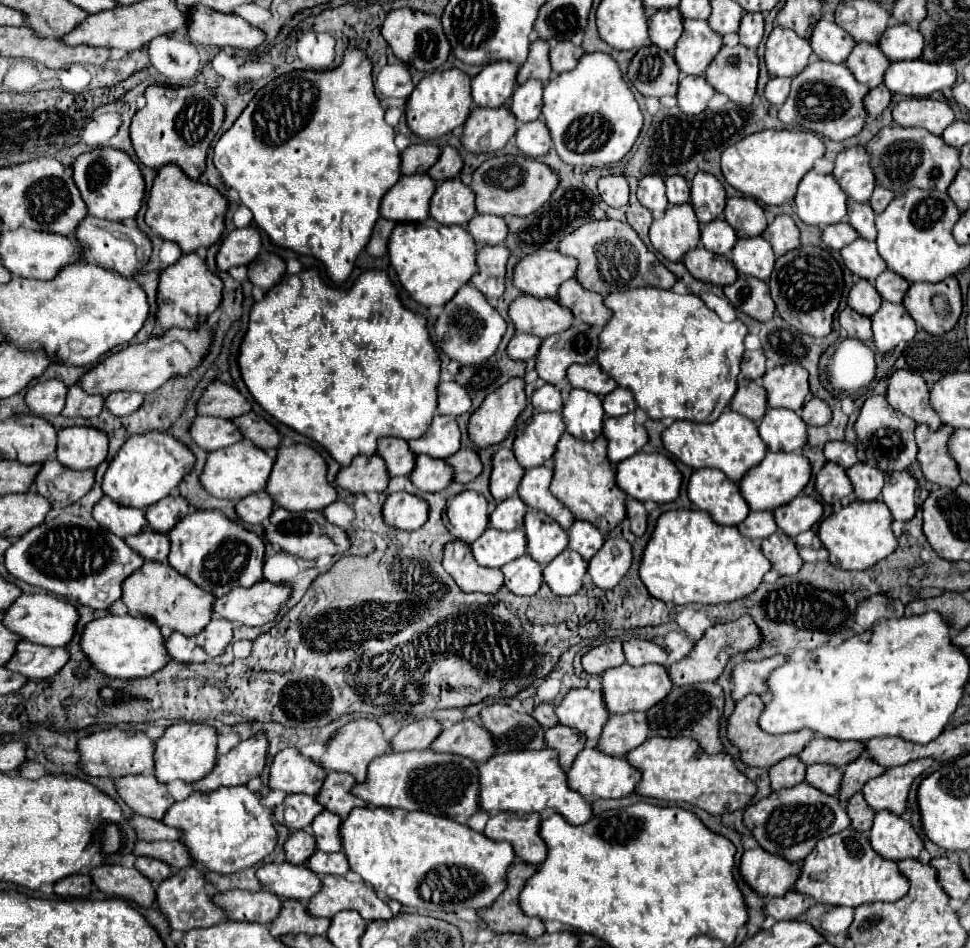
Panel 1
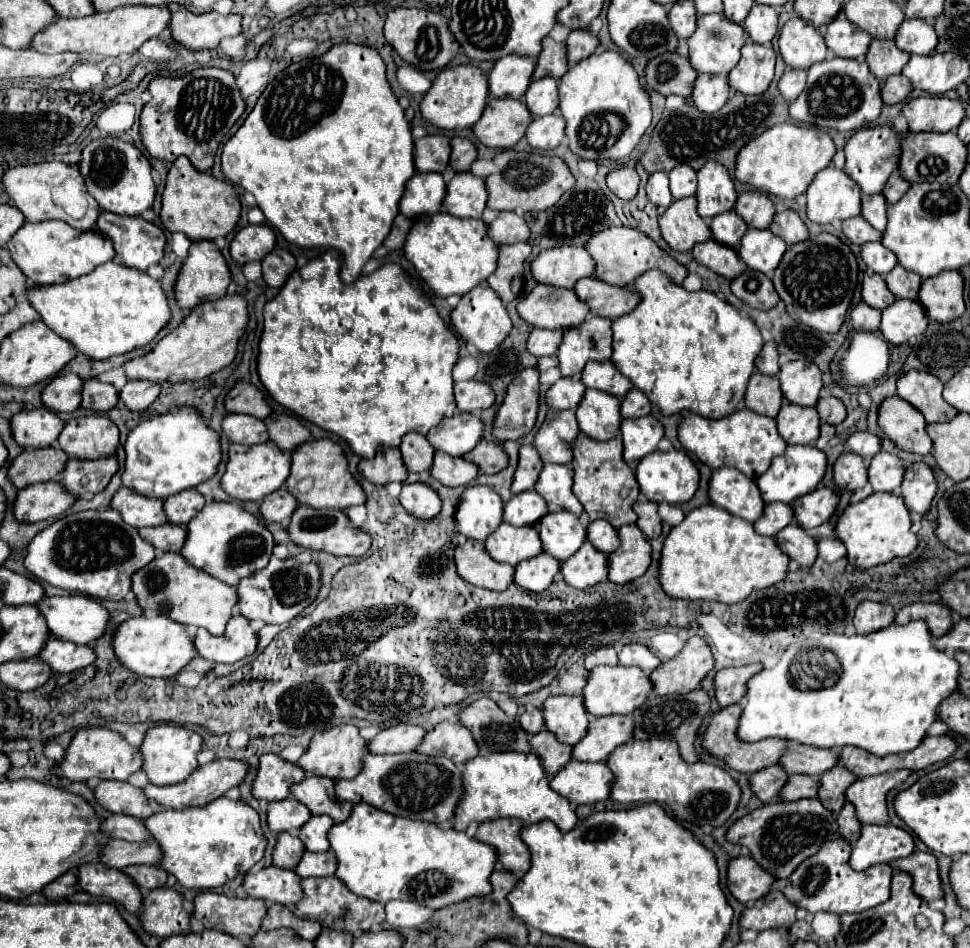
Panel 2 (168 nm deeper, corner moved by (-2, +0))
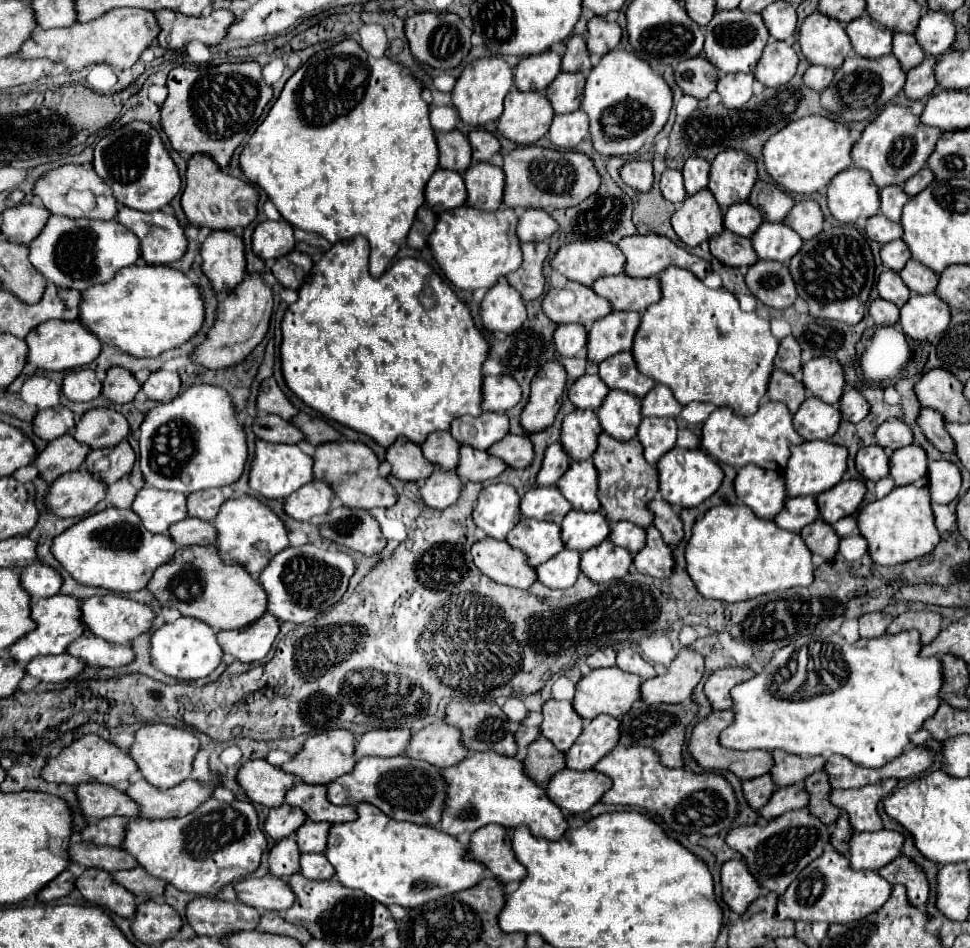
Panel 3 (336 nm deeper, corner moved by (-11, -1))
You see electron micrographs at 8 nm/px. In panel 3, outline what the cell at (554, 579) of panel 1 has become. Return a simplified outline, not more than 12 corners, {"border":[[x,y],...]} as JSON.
{"border":[[605,539],[581,553],[581,573],[595,583],[627,575],[633,555]]}

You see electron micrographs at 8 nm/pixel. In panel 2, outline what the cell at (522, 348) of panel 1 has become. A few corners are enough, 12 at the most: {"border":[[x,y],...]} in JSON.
{"border":[[534,328],[528,338],[530,354],[556,354],[564,332]]}

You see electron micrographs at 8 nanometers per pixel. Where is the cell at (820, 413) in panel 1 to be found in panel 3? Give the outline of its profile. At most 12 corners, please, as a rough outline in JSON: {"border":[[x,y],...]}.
{"border":[[855,389],[843,393],[839,411],[845,421],[859,423],[869,403]]}

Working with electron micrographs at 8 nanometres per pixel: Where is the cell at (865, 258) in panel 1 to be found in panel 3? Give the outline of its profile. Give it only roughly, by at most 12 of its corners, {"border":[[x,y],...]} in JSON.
{"border":[[901,239],[881,247],[881,261],[901,271],[911,253]]}

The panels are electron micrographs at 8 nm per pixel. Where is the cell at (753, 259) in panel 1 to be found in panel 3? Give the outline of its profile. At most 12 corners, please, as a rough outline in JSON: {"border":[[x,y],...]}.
{"border":[[761,223],[751,237],[763,261],[787,263],[803,239],[783,223]]}

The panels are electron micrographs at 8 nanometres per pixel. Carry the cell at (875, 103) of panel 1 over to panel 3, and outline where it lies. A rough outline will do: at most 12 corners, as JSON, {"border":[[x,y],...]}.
{"border":[[925,57],[919,67],[907,71],[903,93],[919,101],[935,89],[931,65]]}

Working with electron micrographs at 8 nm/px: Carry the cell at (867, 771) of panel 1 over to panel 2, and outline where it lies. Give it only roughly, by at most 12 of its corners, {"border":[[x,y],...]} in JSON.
{"border":[[840,764],[818,778],[818,800],[840,812],[854,776]]}

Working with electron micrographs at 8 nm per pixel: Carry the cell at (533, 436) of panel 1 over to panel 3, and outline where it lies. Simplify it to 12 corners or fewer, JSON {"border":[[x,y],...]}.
{"border":[[595,411],[565,415],[561,447],[569,461],[585,461],[601,433]]}

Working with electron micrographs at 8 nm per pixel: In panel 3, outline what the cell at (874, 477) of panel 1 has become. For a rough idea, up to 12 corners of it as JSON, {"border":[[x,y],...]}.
{"border":[[921,447],[897,449],[889,459],[895,487],[911,485],[927,473]]}

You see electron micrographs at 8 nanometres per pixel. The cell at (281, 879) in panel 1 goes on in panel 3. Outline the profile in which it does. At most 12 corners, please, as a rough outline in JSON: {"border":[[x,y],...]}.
{"border":[[275,875],[235,885],[239,901],[261,911],[287,911],[295,893]]}

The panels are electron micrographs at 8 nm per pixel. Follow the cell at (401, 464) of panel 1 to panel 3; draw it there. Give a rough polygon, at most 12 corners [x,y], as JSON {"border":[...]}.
{"border":[[435,431],[421,445],[423,457],[443,471],[457,467],[461,445],[449,431]]}

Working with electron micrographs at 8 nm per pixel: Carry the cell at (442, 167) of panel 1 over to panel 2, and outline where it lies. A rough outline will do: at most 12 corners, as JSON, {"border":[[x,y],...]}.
{"border":[[452,138],[450,166],[470,170],[476,146],[468,138]]}

